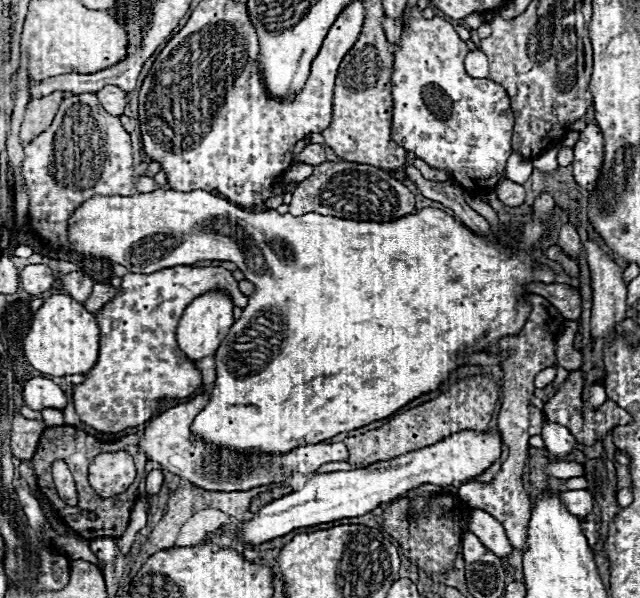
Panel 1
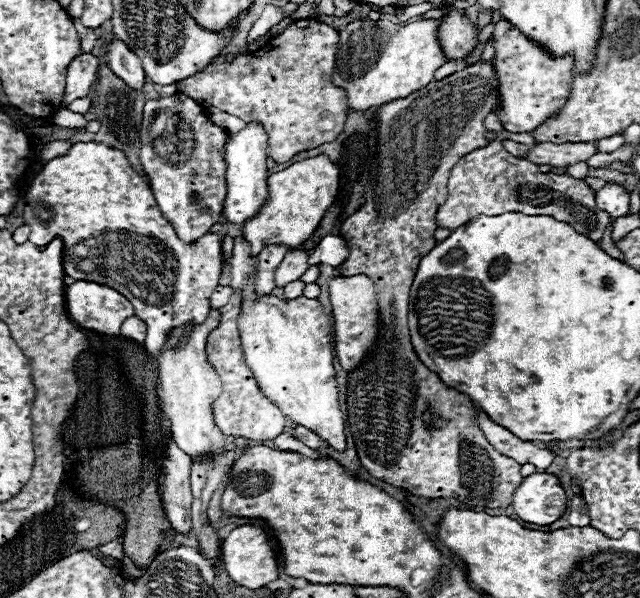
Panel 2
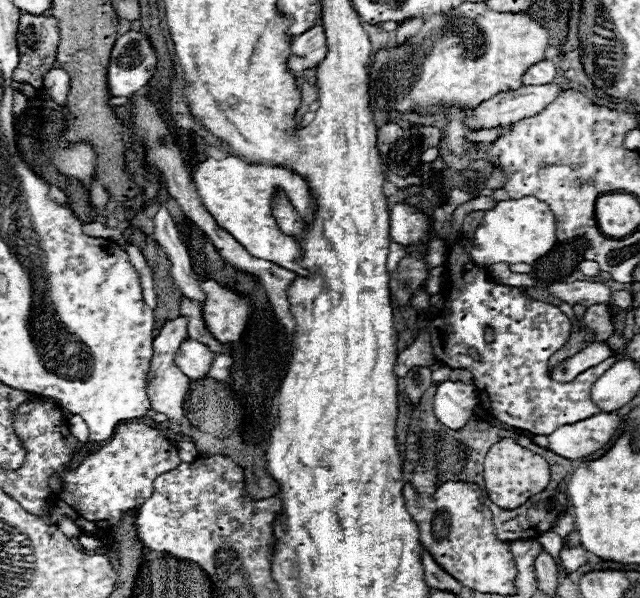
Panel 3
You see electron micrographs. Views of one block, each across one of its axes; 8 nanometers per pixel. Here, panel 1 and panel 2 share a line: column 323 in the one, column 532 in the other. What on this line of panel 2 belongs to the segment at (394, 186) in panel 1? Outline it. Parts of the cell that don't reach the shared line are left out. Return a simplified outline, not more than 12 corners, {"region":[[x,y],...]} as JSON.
{"region":[[500,142],[468,152],[434,218],[546,214],[594,242],[612,222],[568,174],[542,174]]}

